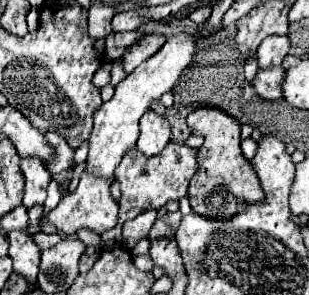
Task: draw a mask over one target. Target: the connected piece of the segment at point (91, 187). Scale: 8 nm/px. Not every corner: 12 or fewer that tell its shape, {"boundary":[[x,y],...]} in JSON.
{"boundary":[[81,173],[39,225],[65,237],[103,235],[119,223],[113,181]]}

